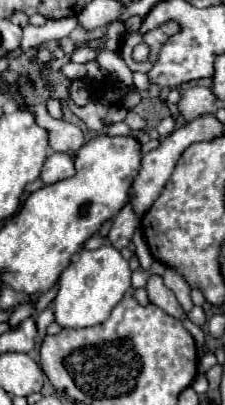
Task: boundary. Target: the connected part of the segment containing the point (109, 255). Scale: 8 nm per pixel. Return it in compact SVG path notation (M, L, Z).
M107 243L95 251L83 249L79 257L59 277L59 291L53 299L55 321L67 329L81 329L103 323L109 317L111 309L123 299L123 295L129 289L131 289L129 263L115 247Z

